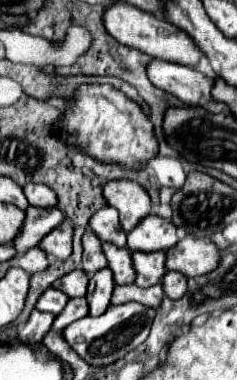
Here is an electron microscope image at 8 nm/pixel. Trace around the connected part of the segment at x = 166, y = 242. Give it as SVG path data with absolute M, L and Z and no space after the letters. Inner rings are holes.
M156 215L142 219L138 227L128 233L130 251L142 251L142 253L168 251L176 243L178 243L176 227L170 221L156 217Z

